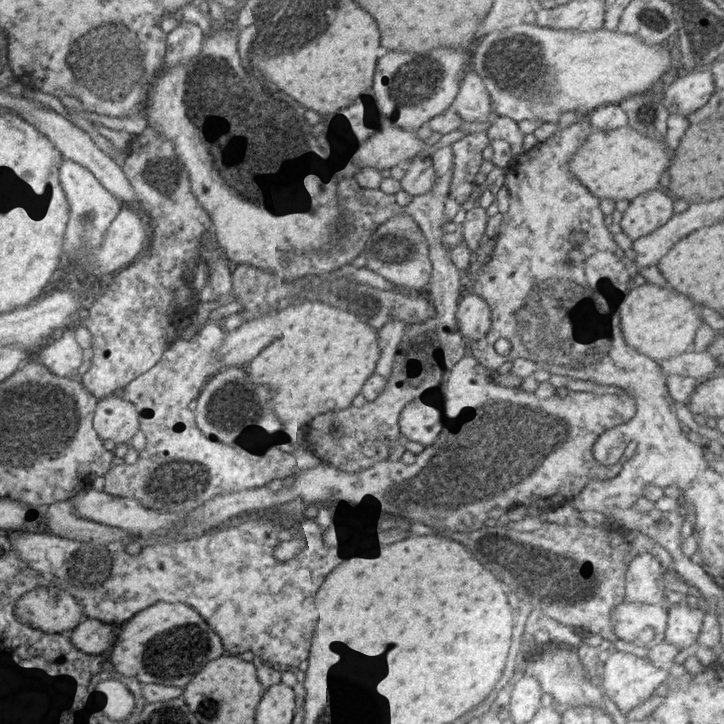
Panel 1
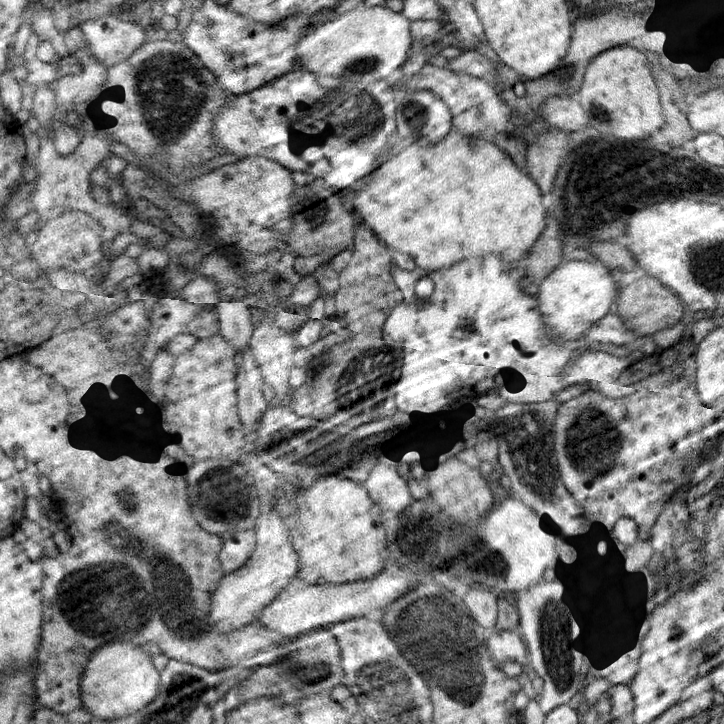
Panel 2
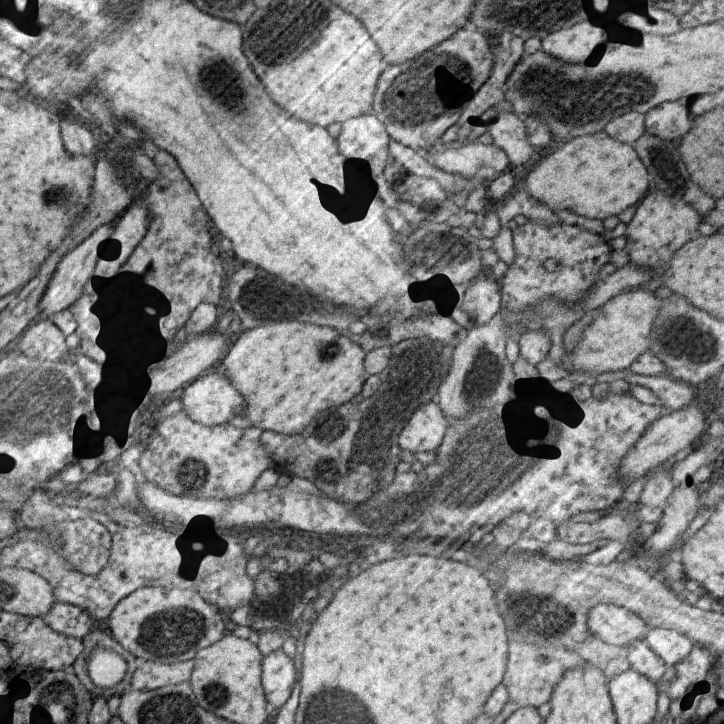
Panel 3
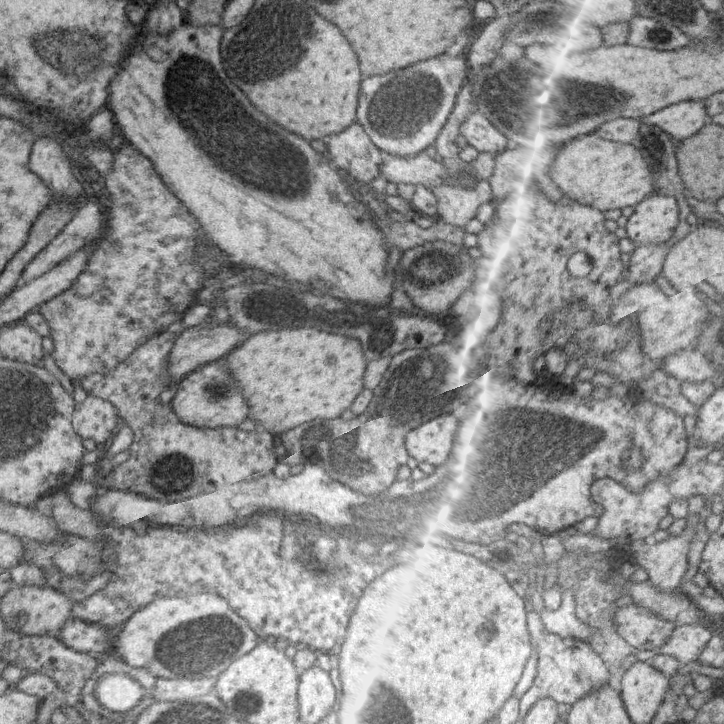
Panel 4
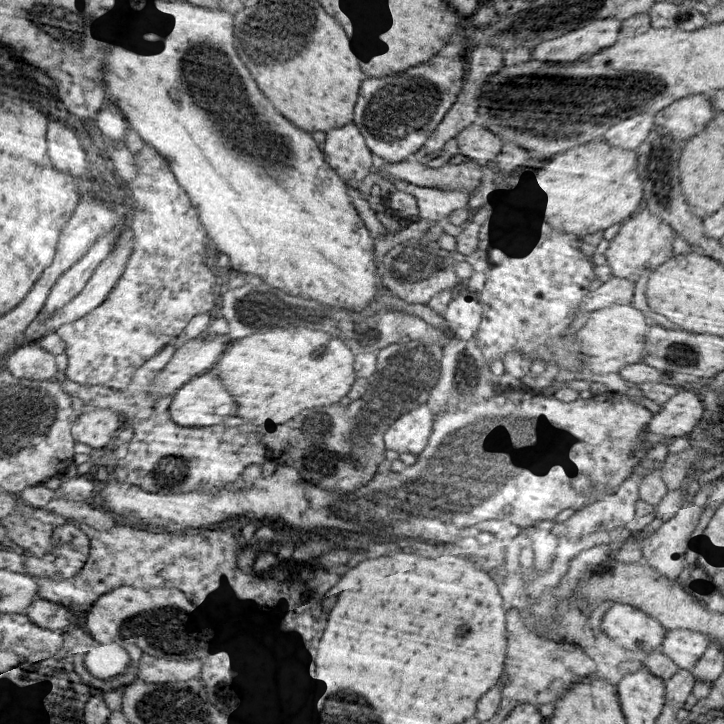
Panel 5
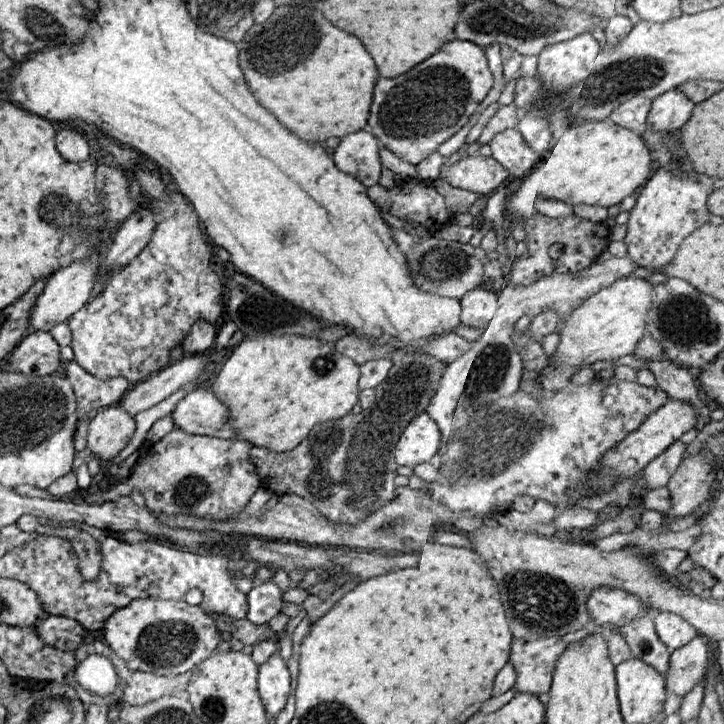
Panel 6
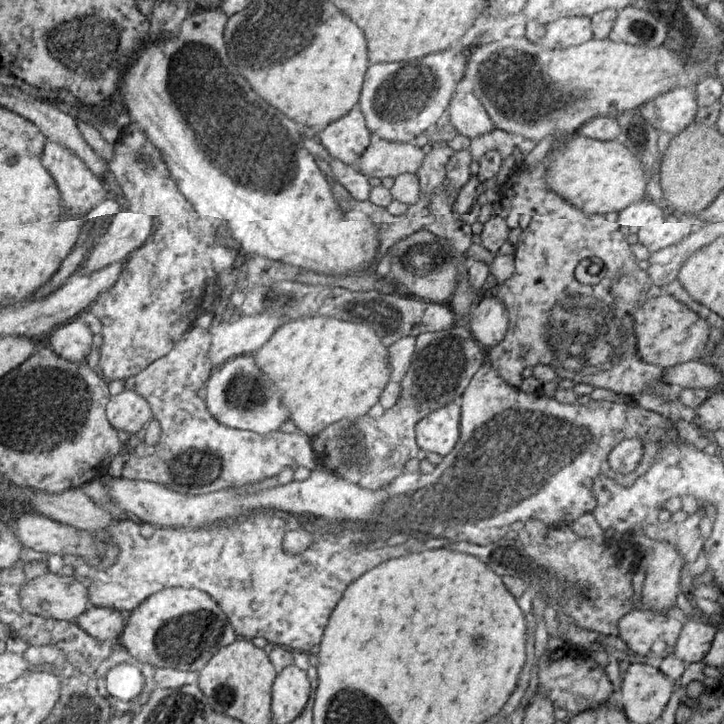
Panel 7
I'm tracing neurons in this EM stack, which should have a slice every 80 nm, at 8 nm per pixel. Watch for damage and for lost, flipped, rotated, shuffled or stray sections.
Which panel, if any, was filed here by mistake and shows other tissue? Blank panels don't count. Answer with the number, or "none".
2

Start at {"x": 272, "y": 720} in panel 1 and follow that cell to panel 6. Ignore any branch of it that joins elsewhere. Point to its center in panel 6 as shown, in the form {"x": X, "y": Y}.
{"x": 275, "y": 682}

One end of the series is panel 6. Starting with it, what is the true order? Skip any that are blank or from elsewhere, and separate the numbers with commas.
6, 3, 5, 4, 7, 1

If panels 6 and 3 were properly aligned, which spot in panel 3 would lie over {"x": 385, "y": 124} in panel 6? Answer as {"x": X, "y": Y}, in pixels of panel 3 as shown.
{"x": 389, "y": 111}

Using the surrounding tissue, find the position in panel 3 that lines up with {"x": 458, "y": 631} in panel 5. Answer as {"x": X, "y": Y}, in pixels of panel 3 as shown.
{"x": 462, "y": 635}

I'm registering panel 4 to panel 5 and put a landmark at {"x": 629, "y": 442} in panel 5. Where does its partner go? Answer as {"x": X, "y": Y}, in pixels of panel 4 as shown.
{"x": 658, "y": 453}

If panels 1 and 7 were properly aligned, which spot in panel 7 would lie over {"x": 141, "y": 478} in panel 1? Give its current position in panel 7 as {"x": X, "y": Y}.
{"x": 153, "y": 465}

